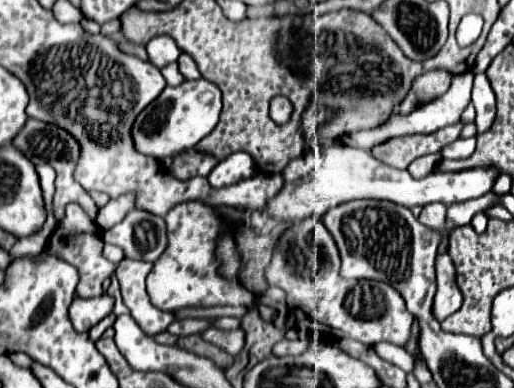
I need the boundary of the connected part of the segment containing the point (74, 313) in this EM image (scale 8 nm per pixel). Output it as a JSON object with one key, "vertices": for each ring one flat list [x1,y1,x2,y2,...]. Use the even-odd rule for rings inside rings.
{"vertices":[[99,296,93,300,81,300,75,298,69,306,69,320,77,332,89,332,99,320,103,320,113,308,111,296]]}

